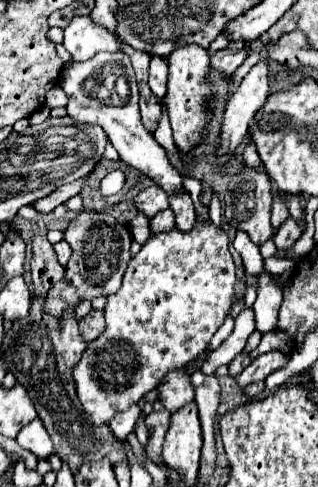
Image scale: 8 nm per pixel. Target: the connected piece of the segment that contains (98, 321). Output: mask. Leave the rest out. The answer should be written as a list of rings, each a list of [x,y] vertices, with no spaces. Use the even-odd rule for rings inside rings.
[[[92,308],[88,316],[84,316],[84,318],[78,320],[78,326],[80,326],[80,336],[82,336],[86,342],[94,340],[94,338],[104,330],[104,316],[102,316],[102,310]]]

